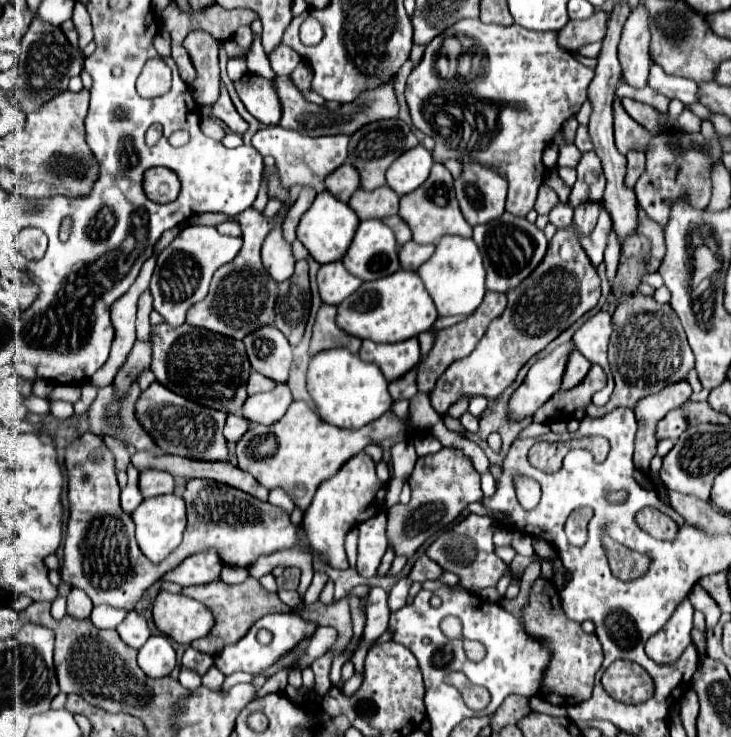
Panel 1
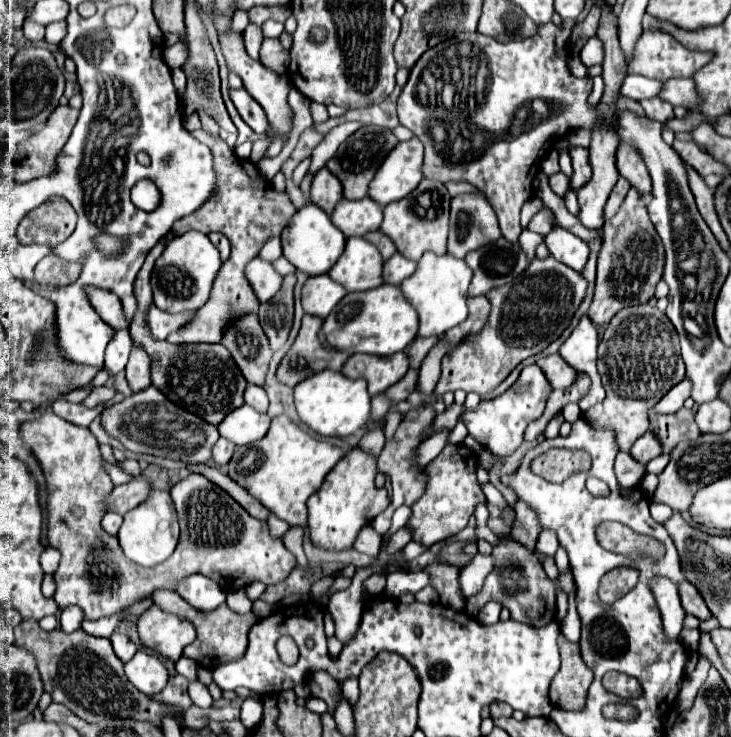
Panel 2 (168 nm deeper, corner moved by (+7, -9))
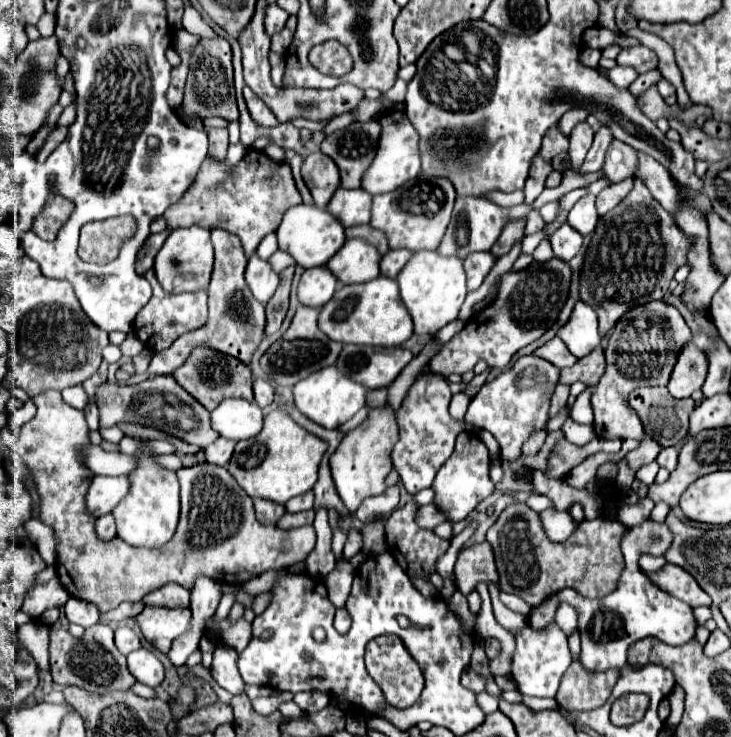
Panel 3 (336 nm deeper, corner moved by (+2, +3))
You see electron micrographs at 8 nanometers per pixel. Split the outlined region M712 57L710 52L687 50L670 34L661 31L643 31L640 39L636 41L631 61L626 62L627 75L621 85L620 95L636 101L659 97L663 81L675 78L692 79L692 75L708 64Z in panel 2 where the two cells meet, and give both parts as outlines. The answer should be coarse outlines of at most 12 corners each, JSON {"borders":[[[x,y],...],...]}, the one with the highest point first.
{"borders":[[[643,31],[627,75],[692,79],[710,52],[687,50],[670,34]],[[626,75],[620,95],[636,101],[659,97],[663,81]]]}

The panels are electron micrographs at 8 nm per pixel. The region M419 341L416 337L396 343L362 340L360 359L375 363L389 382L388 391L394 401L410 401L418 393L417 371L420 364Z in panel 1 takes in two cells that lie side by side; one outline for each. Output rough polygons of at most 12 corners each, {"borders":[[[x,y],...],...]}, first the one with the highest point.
{"borders":[[[416,337],[396,343],[362,340],[358,355],[387,382],[420,364]],[[418,366],[389,382],[394,401],[410,401],[418,393]]]}

